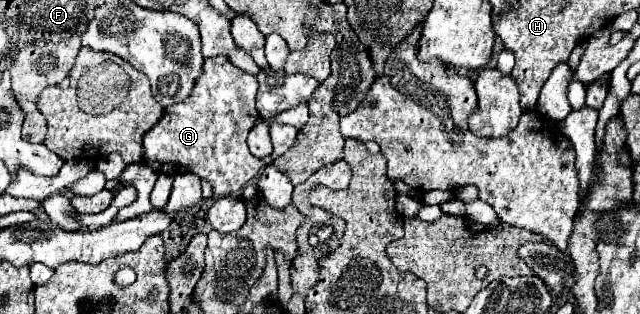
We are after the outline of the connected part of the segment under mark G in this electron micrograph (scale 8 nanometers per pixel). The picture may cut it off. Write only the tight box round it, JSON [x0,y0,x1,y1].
[143,56,298,198]

